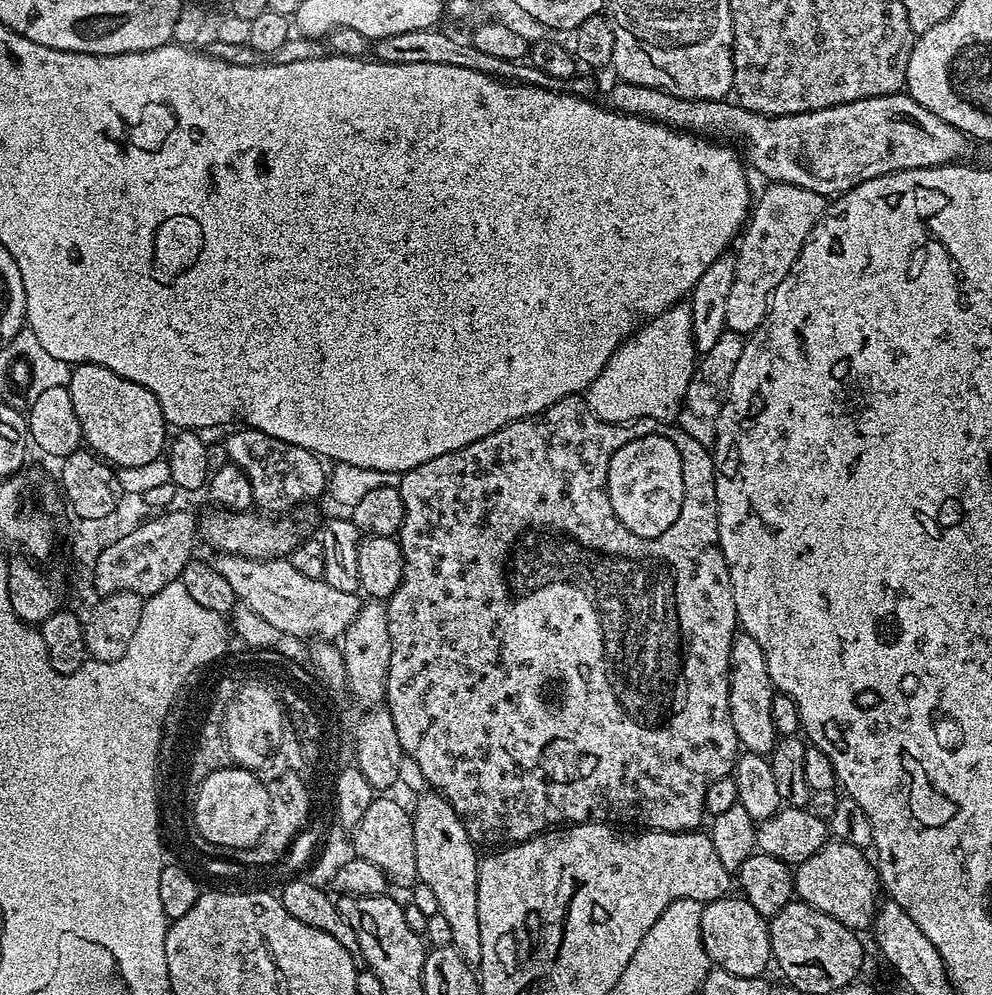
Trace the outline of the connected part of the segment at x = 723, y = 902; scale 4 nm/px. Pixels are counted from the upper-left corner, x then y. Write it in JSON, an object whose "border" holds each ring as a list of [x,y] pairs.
{"border":[[[729,894],[720,900],[711,900],[702,910],[702,946],[709,961],[730,974],[742,974],[742,978],[764,976],[764,967],[772,960],[768,920],[750,902],[736,894]]]}

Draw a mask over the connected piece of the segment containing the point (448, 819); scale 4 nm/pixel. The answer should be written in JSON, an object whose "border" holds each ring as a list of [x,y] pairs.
{"border":[[[435,790],[419,797],[411,809],[414,826],[414,854],[418,858],[419,883],[430,886],[438,901],[438,912],[450,925],[451,947],[457,948],[466,963],[476,966],[482,958],[482,930],[478,930],[478,852],[466,834],[460,815]]]}

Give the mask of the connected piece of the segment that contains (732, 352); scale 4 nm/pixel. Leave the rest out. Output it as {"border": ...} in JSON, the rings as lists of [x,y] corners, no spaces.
{"border":[[[725,330],[722,338],[718,338],[718,343],[699,357],[696,372],[690,378],[690,386],[686,386],[684,405],[680,407],[678,417],[678,427],[686,430],[690,438],[709,446],[715,445],[716,423],[728,397],[734,366],[738,366],[738,358],[742,358],[744,342],[745,337],[741,333]]]}

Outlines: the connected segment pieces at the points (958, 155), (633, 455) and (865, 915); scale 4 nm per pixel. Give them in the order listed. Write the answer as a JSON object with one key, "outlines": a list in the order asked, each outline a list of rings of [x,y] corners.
{"outlines":[[[[620,80],[609,90],[606,104],[615,112],[641,116],[643,120],[653,120],[668,128],[675,128],[677,132],[690,132],[705,138],[723,138],[725,141],[735,142],[742,149],[743,159],[751,167],[753,164],[765,176],[765,181],[802,186],[825,198],[835,198],[870,178],[878,178],[891,172],[911,168],[937,168],[943,164],[963,161],[967,157],[964,155],[972,146],[965,132],[938,118],[938,114],[930,114],[926,106],[914,102],[914,98],[904,90],[885,96],[862,98],[849,104],[839,104],[813,112],[763,116],[741,108],[739,104],[727,99],[691,100],[664,92],[660,88]]],[[[658,434],[624,443],[611,456],[607,467],[607,493],[622,526],[640,538],[660,537],[677,521],[684,501],[685,482],[678,448]]],[[[832,840],[824,844],[822,850],[818,850],[818,854],[813,854],[811,858],[806,858],[806,862],[795,865],[795,895],[814,910],[818,910],[822,914],[830,914],[835,920],[842,922],[842,926],[853,930],[871,929],[876,916],[878,901],[882,896],[882,885],[875,863],[869,857],[867,860],[864,856],[867,856],[865,849],[844,844],[841,840]]]]}

